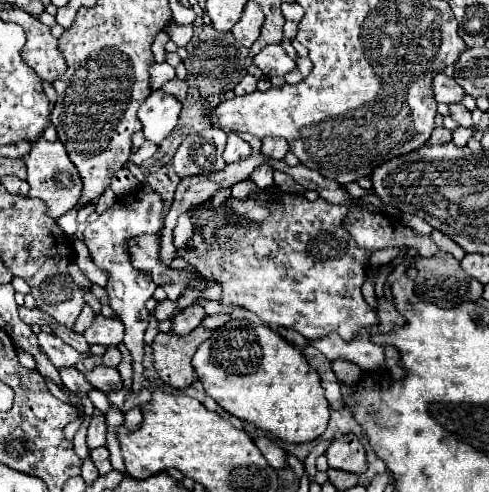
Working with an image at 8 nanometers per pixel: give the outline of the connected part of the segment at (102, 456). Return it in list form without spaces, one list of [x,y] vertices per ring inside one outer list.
[[[97,447],[97,449],[93,449],[91,451],[91,459],[93,459],[93,463],[95,463],[95,467],[99,469],[99,473],[103,475],[103,473],[109,473],[113,467],[111,467],[111,463],[109,463],[109,449],[107,447]]]

